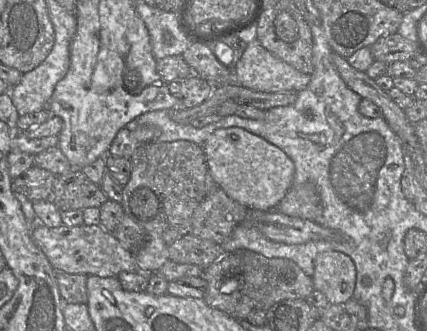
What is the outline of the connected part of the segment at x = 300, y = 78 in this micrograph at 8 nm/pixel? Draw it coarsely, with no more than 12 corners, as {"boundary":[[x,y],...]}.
{"boundary":[[248,43],[234,71],[262,92],[298,92],[310,74]]}

